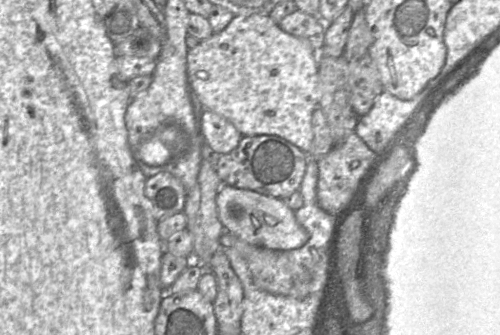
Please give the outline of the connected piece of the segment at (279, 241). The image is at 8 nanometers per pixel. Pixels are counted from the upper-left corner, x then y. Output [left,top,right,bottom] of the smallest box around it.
[216,184,309,251]

